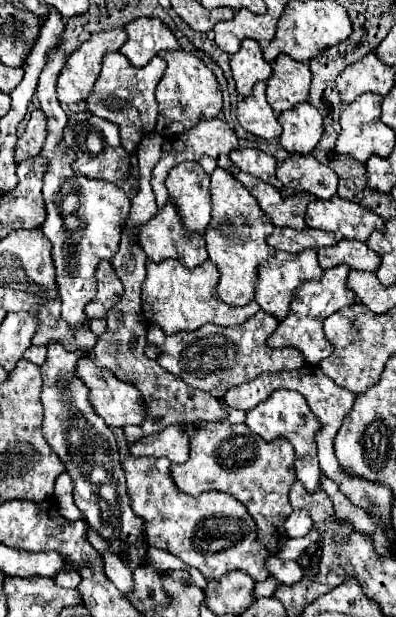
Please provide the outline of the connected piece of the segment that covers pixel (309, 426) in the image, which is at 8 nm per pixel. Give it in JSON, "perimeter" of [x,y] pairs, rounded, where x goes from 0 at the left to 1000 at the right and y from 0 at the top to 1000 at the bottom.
{"perimeter":[[[694,632],[684,645],[664,648],[654,658],[634,661],[624,668],[624,694],[644,703],[654,703],[664,713],[694,713],[694,707],[720,707],[745,726],[745,768],[750,778],[765,781],[775,797],[795,797],[811,791],[811,762],[801,749],[801,723],[795,723],[795,703],[806,697],[806,677],[785,671],[785,661],[775,661],[770,645],[755,635],[730,632]]]}

